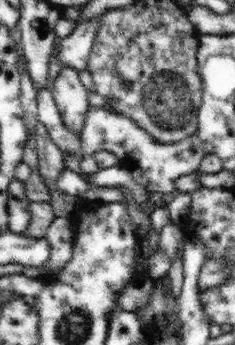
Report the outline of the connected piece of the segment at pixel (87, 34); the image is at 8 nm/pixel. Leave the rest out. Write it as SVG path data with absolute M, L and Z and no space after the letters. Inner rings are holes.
M100 17L86 20L86 22L78 24L70 36L60 40L59 59L62 68L74 68L78 72L87 68L94 37L100 26Z

